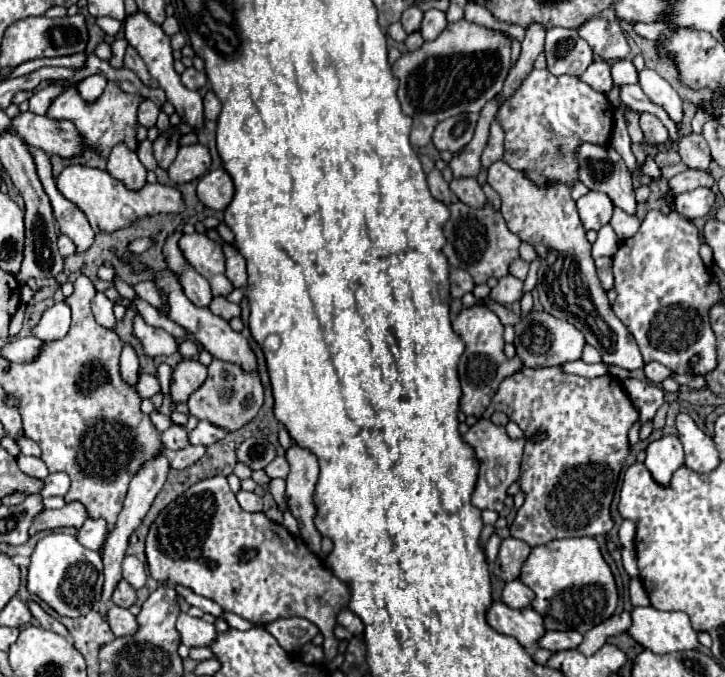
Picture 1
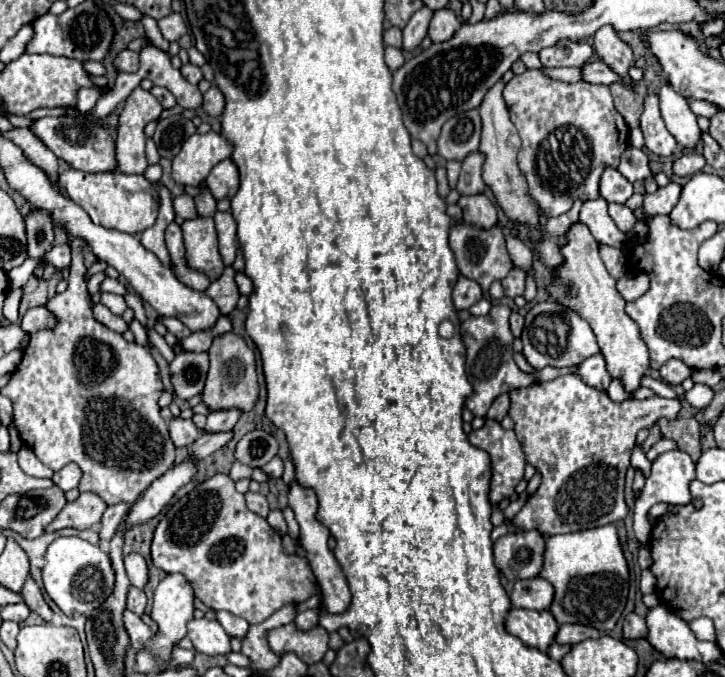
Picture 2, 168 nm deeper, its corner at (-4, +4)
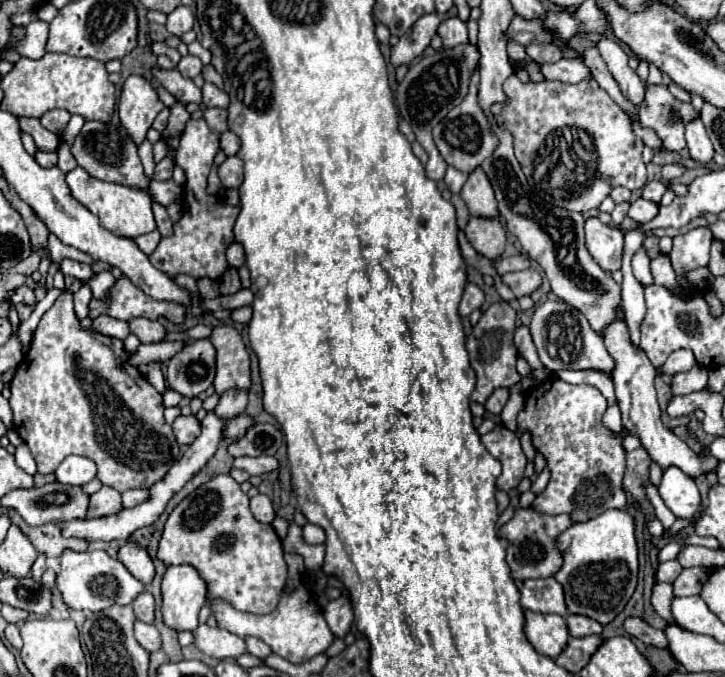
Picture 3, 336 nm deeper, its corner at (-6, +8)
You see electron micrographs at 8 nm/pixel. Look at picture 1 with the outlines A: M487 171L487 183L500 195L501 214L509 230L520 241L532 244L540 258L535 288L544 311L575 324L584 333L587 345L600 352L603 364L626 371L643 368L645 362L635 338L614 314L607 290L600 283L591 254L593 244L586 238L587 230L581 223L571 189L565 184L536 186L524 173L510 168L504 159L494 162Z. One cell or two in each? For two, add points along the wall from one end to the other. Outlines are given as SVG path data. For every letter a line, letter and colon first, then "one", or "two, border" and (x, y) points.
A: one

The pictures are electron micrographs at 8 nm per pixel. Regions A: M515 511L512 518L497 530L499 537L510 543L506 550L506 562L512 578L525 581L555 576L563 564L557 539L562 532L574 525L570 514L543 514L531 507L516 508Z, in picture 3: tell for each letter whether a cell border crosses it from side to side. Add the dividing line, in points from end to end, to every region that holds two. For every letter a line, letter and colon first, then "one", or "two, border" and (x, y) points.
A: one

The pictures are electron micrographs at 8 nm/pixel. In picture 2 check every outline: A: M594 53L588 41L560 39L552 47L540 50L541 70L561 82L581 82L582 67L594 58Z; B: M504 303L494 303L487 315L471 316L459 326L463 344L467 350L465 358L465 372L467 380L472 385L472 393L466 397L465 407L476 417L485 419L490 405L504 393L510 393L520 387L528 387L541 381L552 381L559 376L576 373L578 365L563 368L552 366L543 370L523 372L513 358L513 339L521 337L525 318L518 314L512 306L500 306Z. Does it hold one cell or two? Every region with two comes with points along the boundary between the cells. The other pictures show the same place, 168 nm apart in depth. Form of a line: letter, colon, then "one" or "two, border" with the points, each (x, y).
A: two, border (543, 67), (579, 66), (581, 68)
B: two, border (513, 309), (508, 316), (508, 322), (511, 334), (514, 337)

